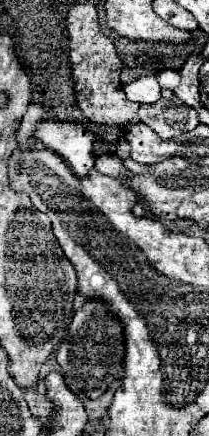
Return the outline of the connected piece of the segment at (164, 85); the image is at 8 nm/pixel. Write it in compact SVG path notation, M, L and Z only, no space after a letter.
M160 70L156 74L156 80L158 80L158 84L160 84L162 90L174 92L180 86L180 80L182 78L180 78L180 72L178 70Z

